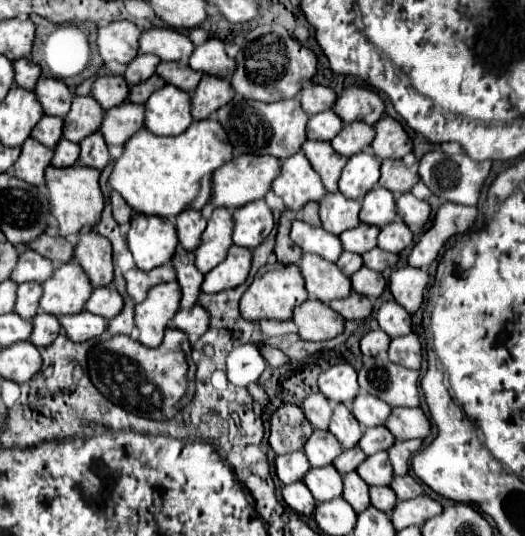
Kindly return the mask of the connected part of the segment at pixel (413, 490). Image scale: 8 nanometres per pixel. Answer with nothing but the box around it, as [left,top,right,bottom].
[390,475,424,501]

